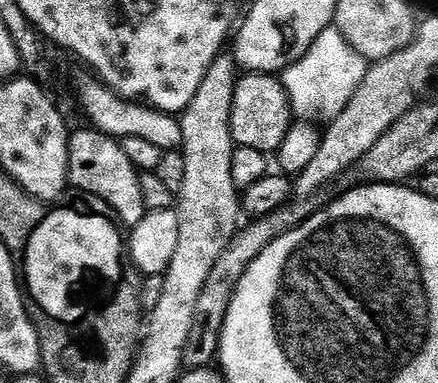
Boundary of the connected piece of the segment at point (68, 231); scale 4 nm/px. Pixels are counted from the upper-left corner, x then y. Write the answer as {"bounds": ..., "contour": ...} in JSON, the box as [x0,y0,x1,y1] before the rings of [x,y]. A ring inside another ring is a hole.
{"bounds":[22,207,116,321],"contour":[[[76,207],[69,208],[53,208],[30,236],[22,260],[22,281],[39,298],[45,310],[57,318],[78,321],[85,315],[83,306],[74,298],[77,282],[85,280],[89,276],[87,273],[99,274],[100,261],[114,260],[116,249],[102,247],[100,219],[82,215]]]}

